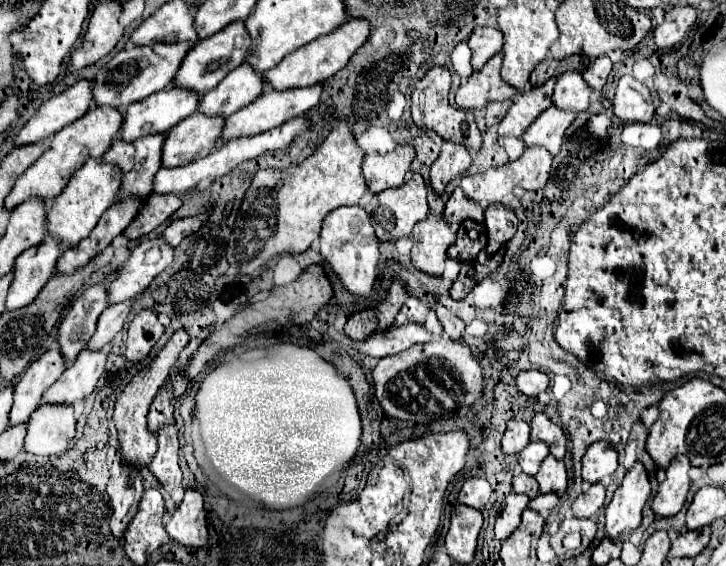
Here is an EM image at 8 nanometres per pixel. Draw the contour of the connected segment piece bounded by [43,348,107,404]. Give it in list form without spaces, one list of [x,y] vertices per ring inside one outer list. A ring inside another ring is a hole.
[[[83,348],[75,362],[61,374],[61,378],[45,392],[43,402],[49,404],[77,404],[89,396],[105,372],[107,354],[103,350]]]

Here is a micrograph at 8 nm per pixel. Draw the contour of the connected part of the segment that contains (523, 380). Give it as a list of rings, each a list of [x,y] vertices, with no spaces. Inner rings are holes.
[[[527,370],[517,376],[517,388],[529,398],[537,398],[549,388],[549,376],[539,370]]]

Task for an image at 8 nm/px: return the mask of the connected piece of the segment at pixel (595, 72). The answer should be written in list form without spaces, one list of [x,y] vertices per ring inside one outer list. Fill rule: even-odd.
[[[599,56],[597,60],[593,60],[585,72],[583,72],[583,80],[593,88],[593,90],[601,90],[605,86],[605,80],[611,72],[611,60],[607,56]]]

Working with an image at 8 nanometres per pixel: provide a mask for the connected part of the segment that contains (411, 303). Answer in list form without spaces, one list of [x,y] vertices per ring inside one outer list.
[[[407,298],[405,304],[403,304],[403,308],[401,308],[401,312],[399,312],[397,318],[395,318],[395,324],[397,324],[397,326],[403,326],[403,324],[407,324],[407,322],[425,324],[427,314],[429,314],[429,308],[427,308],[423,302],[419,302],[417,298]]]

